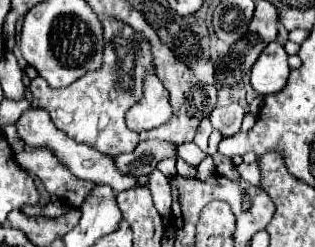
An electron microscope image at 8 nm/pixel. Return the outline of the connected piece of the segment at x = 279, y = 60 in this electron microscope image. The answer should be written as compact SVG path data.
M271 42L251 68L251 88L259 96L275 94L287 84L289 70L285 48L279 42Z

